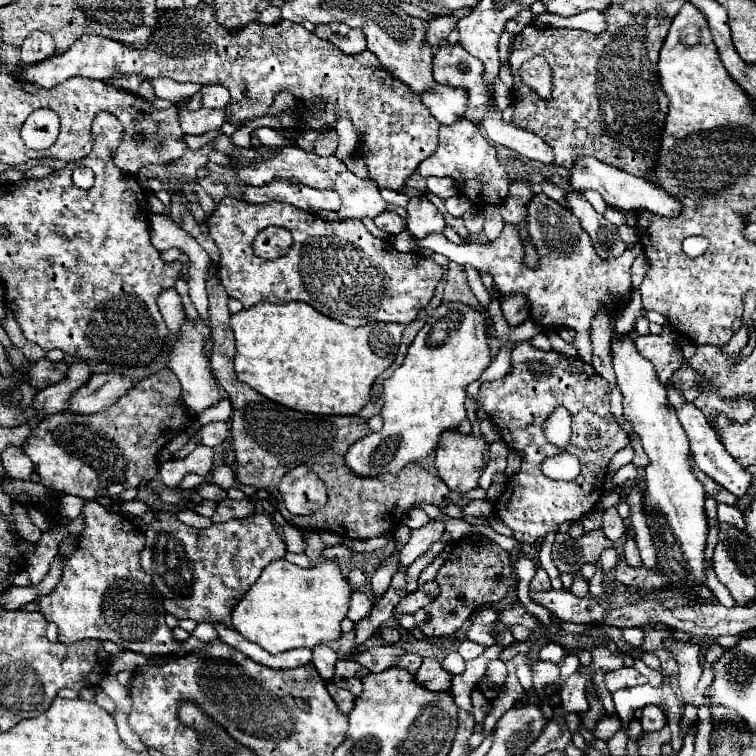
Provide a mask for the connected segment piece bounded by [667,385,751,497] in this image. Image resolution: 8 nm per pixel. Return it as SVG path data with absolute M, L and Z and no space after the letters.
M667 385L667 399L669 403L673 405L687 437L689 437L689 443L691 443L691 453L693 453L693 459L695 459L695 465L705 473L709 475L711 479L715 479L721 487L725 487L727 491L731 491L733 495L737 497L743 497L751 485L751 475L725 451L725 447L721 447L721 441L717 439L717 435L713 435L713 429L709 427L705 415L691 403L683 397L683 391L677 389L675 385Z

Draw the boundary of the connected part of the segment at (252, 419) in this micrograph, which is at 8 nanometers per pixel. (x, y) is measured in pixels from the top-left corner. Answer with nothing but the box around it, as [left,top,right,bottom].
[207,269,451,539]

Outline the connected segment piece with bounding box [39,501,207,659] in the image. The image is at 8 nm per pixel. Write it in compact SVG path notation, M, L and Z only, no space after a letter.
M85 501L83 511L85 527L77 539L75 551L63 561L63 575L57 587L39 599L39 611L45 615L47 621L57 623L59 627L59 641L61 643L75 643L81 639L107 639L117 643L123 649L135 651L145 655L147 659L165 657L182 649L191 652L203 649L207 642L196 637L190 637L185 642L175 641L171 629L165 623L165 609L161 593L153 587L151 577L141 569L141 551L145 547L145 535L139 527L135 527L125 515L113 513L97 501Z

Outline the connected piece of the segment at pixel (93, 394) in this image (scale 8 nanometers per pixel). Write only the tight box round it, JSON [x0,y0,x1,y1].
[65,373,133,415]

